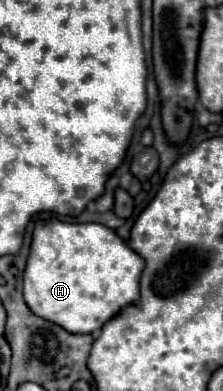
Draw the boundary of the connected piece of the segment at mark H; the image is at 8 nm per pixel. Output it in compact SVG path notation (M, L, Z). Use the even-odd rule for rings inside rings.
M52 219L34 227L32 247L24 269L24 299L32 313L70 333L94 333L122 307L140 297L142 269L144 259L140 259L140 255L136 255L136 251L132 251L110 227L100 223L64 223Z

